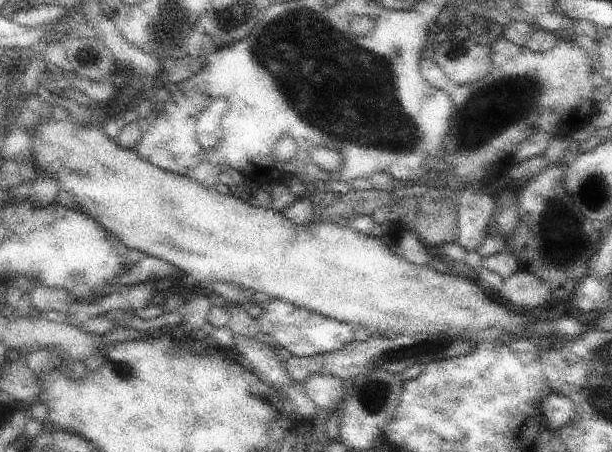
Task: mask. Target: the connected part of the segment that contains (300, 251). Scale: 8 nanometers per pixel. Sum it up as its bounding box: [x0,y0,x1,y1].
[32,117,536,343]

